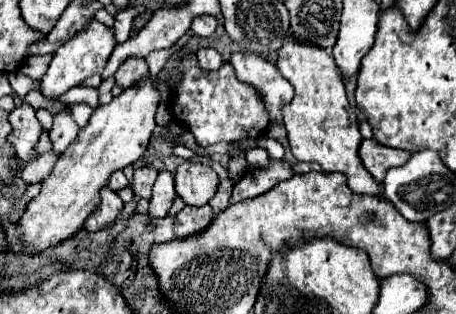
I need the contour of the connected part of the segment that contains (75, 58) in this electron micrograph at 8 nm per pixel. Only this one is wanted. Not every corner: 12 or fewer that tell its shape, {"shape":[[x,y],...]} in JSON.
{"shape":[[99,21],[61,45],[41,79],[41,95],[59,99],[101,73],[115,49]]}

